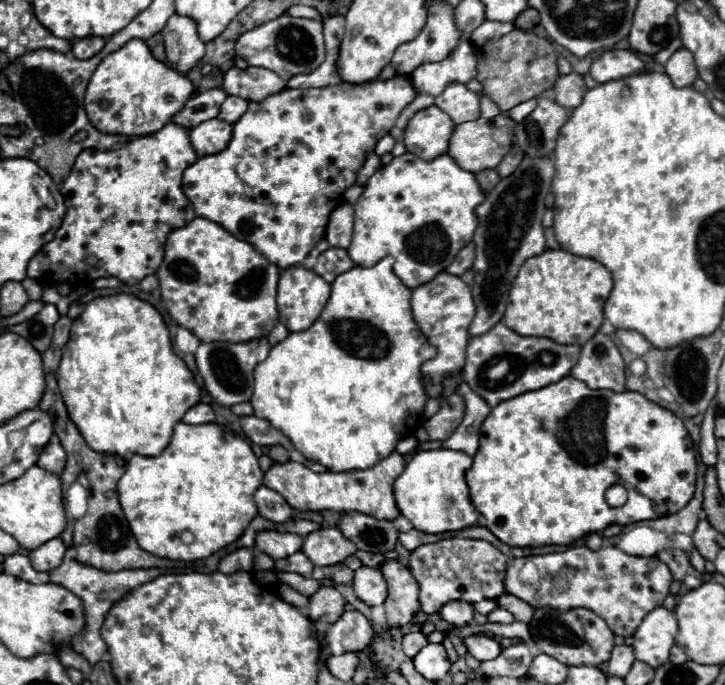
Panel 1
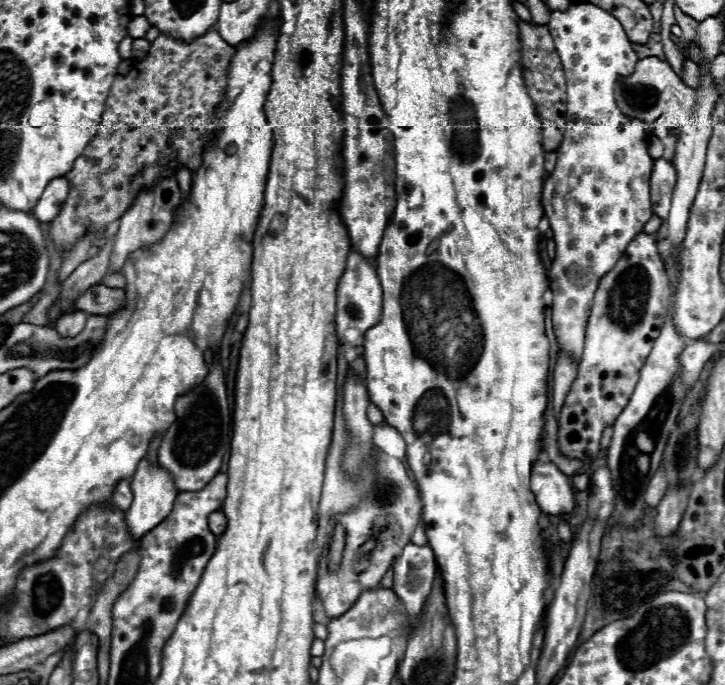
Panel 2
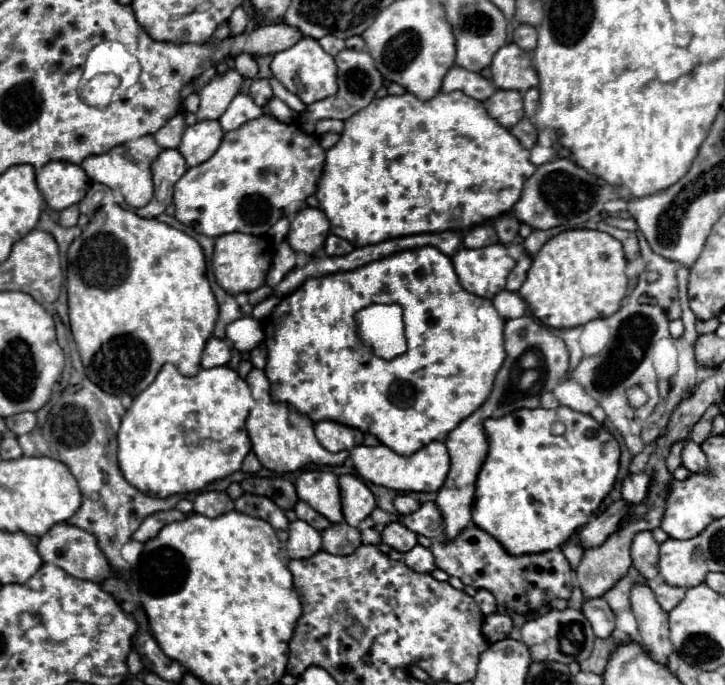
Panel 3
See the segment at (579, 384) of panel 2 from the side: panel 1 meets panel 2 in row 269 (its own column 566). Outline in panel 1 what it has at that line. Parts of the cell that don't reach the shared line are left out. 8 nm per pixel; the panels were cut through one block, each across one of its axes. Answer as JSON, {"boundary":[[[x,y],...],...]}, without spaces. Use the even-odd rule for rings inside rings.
{"boundary":[[[538,608],[528,628],[538,650],[564,662],[566,666],[582,666],[582,664],[598,666],[610,658],[610,652],[614,648],[614,634],[608,628],[608,624],[600,616],[592,614],[592,610],[584,608],[568,610],[564,614],[558,614],[550,608]]]}

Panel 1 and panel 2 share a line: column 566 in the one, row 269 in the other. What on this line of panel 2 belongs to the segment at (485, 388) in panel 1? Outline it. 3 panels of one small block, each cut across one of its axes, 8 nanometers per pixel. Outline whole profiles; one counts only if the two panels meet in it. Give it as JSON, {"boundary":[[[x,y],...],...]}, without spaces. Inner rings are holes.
{"boundary":[[[350,252],[346,260],[346,270],[338,282],[338,300],[336,300],[336,332],[340,344],[362,346],[364,334],[372,328],[382,314],[382,286],[376,274],[374,264],[368,264],[360,254]]]}

